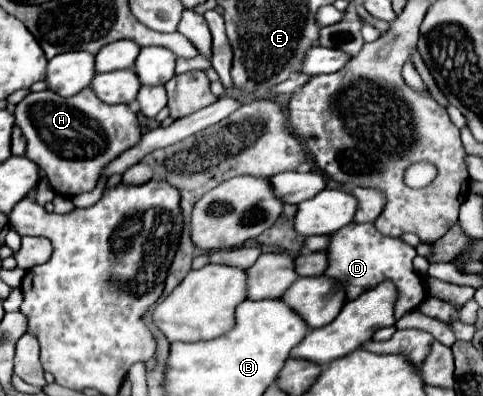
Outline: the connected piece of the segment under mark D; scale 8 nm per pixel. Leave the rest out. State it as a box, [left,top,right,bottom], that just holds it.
[327,224,425,320]

